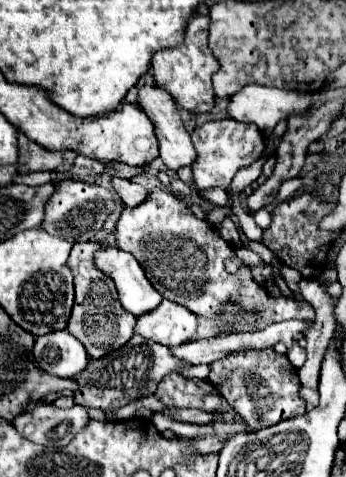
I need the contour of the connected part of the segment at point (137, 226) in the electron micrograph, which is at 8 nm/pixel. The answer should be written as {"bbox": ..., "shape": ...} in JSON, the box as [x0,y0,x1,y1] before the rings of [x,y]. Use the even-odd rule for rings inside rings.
{"bbox":[116,190,314,324],"shape":[[[154,190],[148,202],[136,208],[124,208],[116,224],[116,242],[120,250],[134,254],[146,272],[150,284],[166,298],[176,304],[186,306],[204,318],[224,318],[228,316],[222,306],[226,302],[236,306],[236,288],[246,286],[246,308],[254,314],[258,324],[282,322],[282,320],[314,320],[314,310],[306,300],[270,296],[264,286],[260,286],[248,266],[242,266],[236,274],[228,274],[224,262],[234,258],[234,248],[218,234],[214,226],[206,220],[198,220],[186,202],[168,190]]]}

